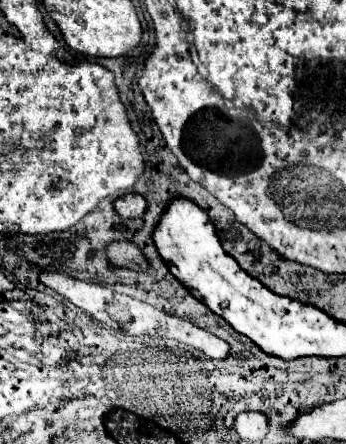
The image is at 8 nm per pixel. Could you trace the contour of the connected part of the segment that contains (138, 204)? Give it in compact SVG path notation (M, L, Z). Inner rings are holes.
M125 194L113 202L113 208L121 218L137 218L147 210L147 202L141 194Z

